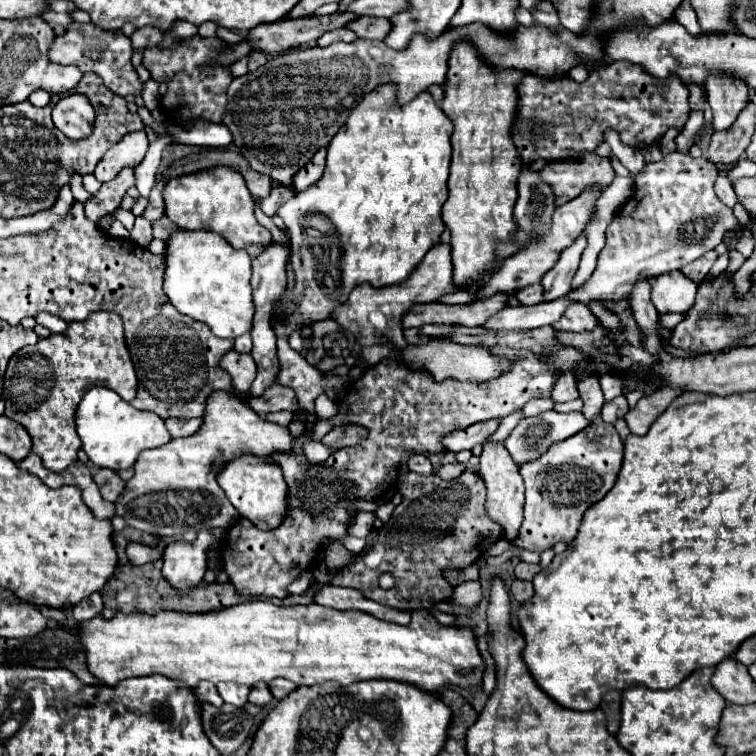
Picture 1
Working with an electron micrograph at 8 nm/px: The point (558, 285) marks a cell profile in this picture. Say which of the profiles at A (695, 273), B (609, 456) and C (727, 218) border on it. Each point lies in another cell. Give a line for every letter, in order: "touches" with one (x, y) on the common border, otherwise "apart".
A: apart
B: apart
C: touches (556, 298)

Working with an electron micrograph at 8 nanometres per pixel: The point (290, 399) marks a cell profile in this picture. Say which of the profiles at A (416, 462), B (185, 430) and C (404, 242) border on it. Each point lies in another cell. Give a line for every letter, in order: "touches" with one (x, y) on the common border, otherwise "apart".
A: apart
B: apart
C: touches (293, 390)

